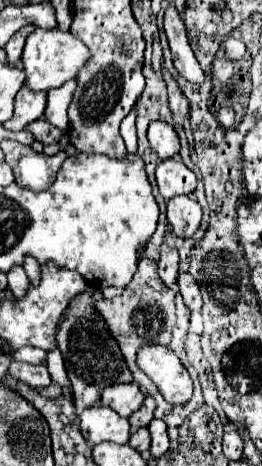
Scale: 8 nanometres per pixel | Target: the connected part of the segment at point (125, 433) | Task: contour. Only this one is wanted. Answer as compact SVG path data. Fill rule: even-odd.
M91 406L81 412L81 434L89 446L105 440L115 444L129 442L129 420L121 418L115 410L105 406Z

